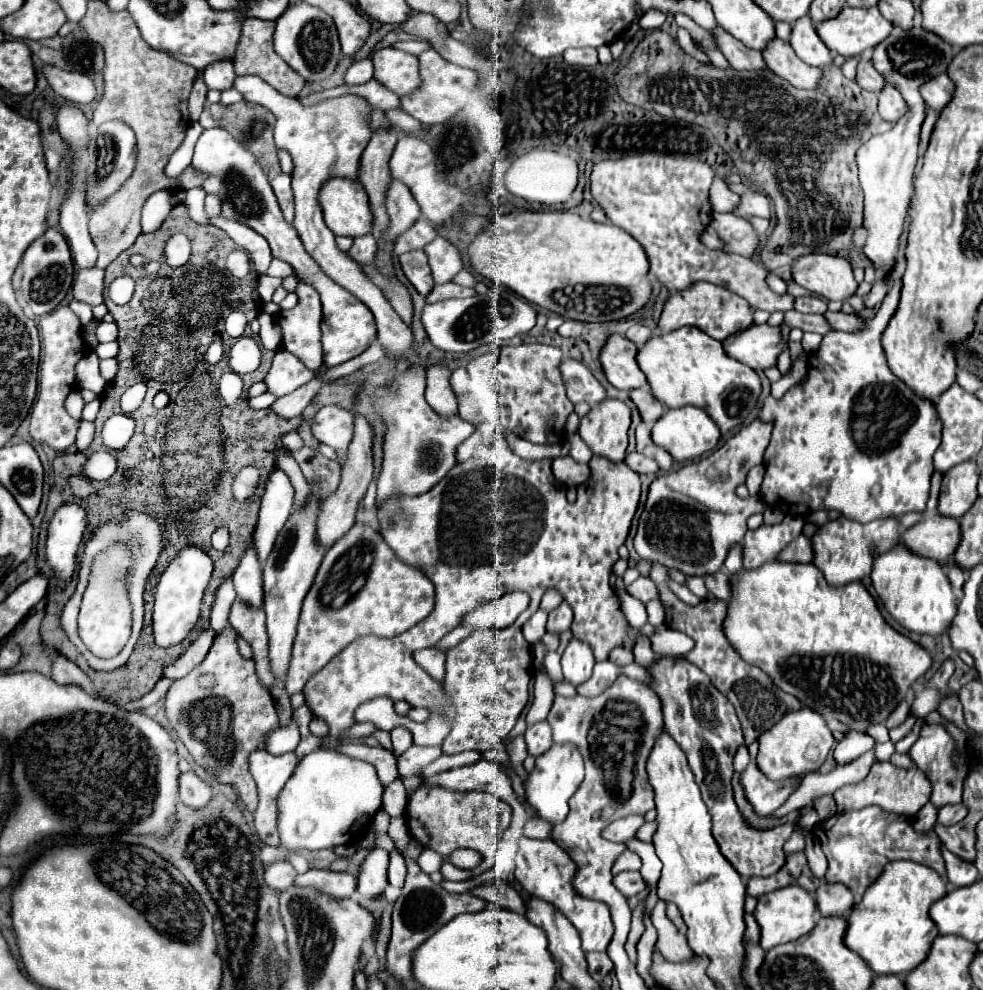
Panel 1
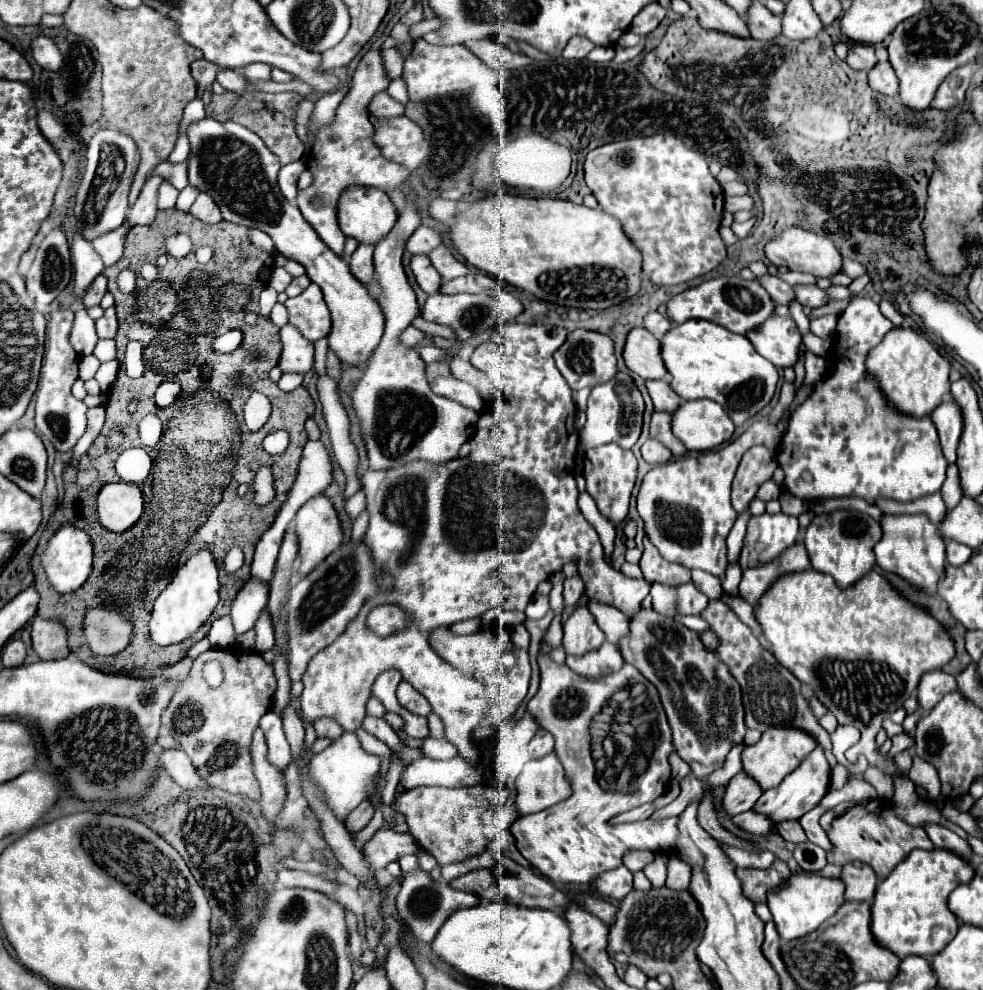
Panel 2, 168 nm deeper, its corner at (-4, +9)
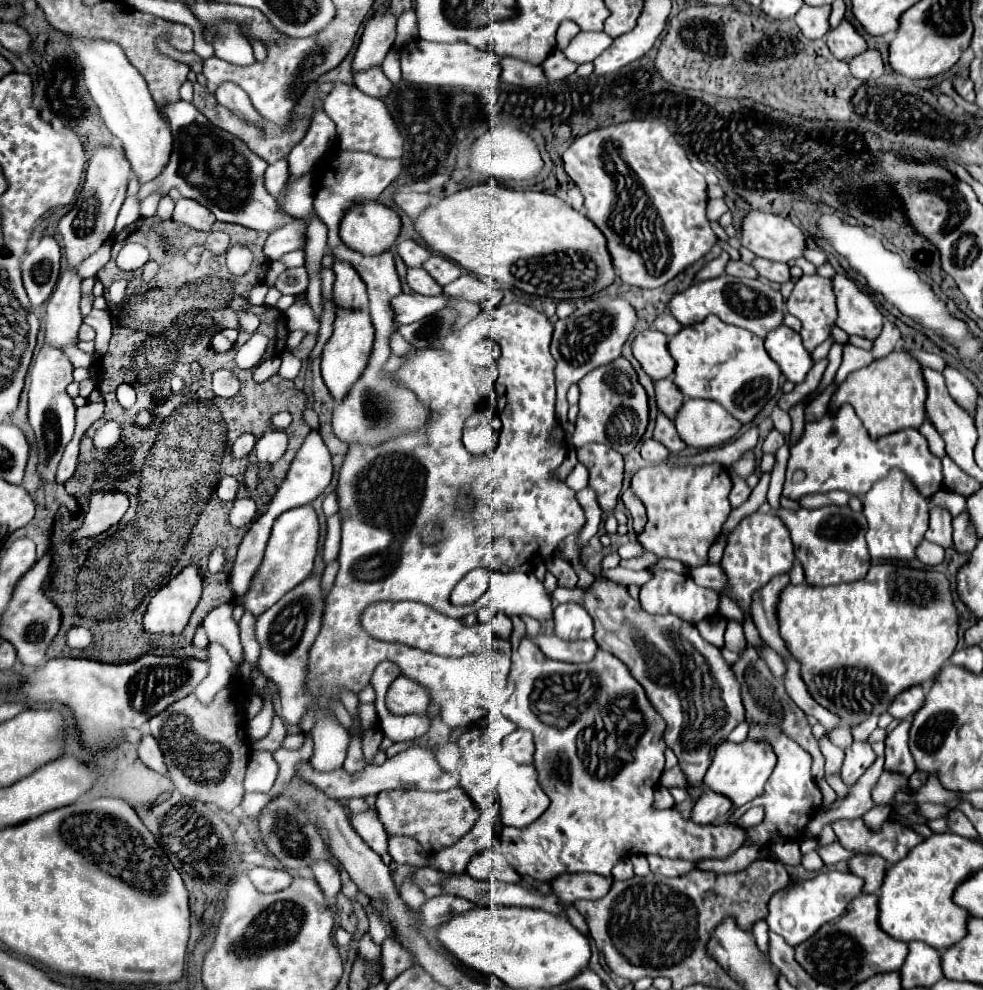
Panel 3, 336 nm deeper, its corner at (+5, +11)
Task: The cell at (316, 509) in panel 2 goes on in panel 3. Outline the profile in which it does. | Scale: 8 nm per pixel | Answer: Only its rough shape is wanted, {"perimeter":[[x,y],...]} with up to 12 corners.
{"perimeter":[[311,504],[273,524],[245,594],[259,616],[313,572],[319,520]]}

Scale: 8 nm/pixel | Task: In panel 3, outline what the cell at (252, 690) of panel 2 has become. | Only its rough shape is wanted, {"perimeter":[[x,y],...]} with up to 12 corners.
{"perimeter":[[229,684],[149,720],[183,796],[243,802],[247,698]]}

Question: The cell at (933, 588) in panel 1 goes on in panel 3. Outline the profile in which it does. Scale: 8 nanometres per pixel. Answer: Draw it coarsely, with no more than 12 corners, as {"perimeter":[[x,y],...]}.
{"perimeter":[[893,470],[863,498],[873,560],[915,560],[929,504]]}

